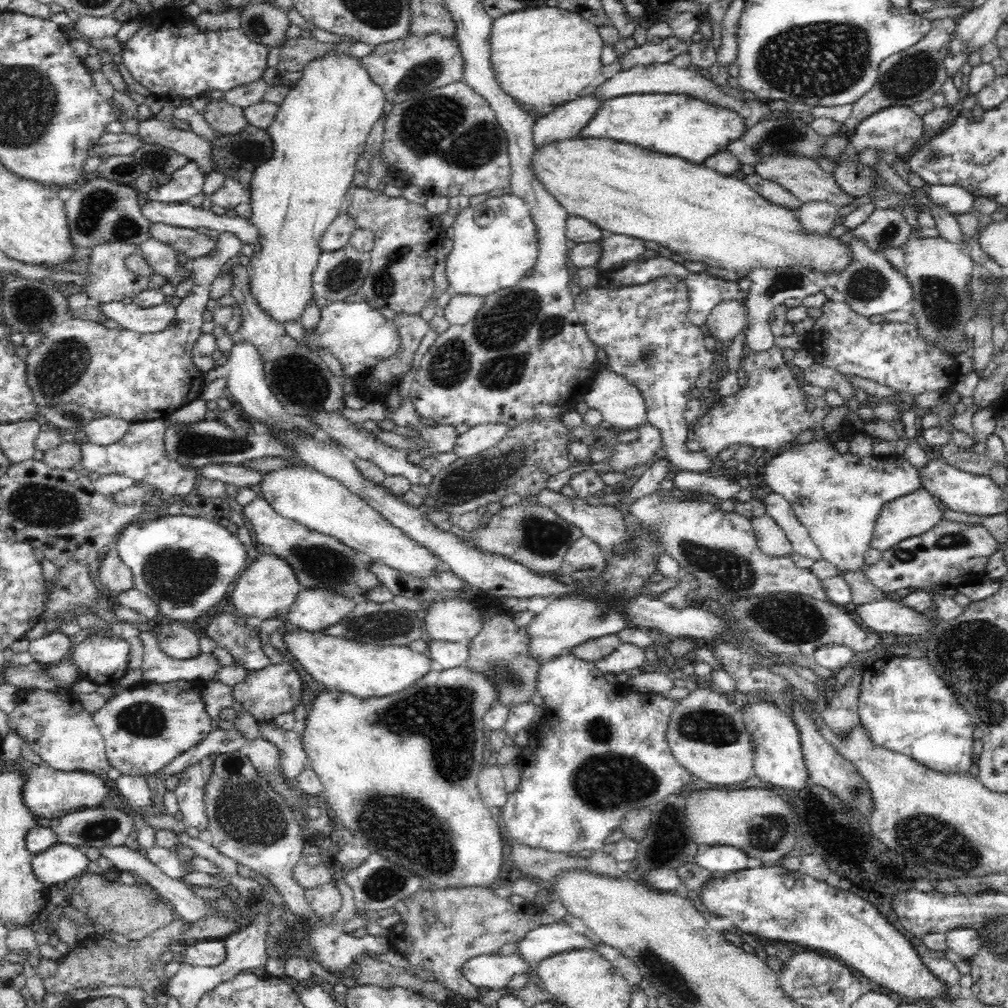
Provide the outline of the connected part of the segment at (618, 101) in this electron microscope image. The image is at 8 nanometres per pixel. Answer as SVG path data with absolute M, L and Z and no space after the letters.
M627 94L602 101L602 108L579 136L635 144L702 165L713 154L726 151L729 142L736 141L746 132L745 121L736 111L685 94Z

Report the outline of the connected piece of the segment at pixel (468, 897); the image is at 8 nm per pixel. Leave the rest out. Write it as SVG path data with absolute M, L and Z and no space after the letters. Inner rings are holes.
M454 887L450 889L422 888L412 896L398 901L394 906L400 915L400 922L390 928L388 940L391 943L391 951L401 954L409 961L409 965L420 966L434 973L436 981L446 986L449 990L455 991L456 995L467 1000L476 1000L478 990L472 983L462 975L462 968L470 960L483 955L498 953L498 950L509 943L520 943L537 926L542 925L540 916L544 912L543 906L533 905L532 903L522 903L514 905L506 898L494 895L492 888L488 887ZM433 915L437 918L437 923L426 925L426 916Z

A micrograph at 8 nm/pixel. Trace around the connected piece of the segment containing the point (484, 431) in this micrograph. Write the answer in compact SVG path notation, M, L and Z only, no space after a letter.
M505 423L478 424L459 435L453 446L453 452L459 458L469 458L481 454L484 450L496 446L509 433Z

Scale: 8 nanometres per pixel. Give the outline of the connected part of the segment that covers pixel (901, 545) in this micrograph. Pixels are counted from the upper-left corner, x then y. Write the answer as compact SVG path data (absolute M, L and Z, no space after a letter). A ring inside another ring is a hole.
M942 519L932 530L913 538L902 540L895 547L883 550L877 563L864 568L864 573L874 587L885 593L900 589L923 589L920 584L948 580L950 587L970 586L985 579L984 566L996 552L998 540L986 527L968 526Z

